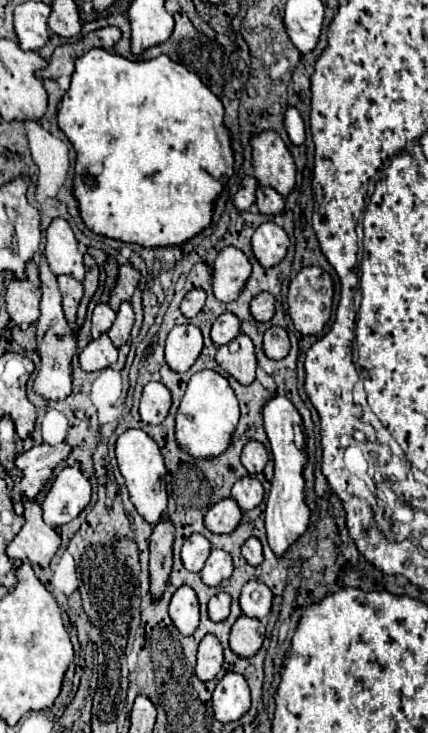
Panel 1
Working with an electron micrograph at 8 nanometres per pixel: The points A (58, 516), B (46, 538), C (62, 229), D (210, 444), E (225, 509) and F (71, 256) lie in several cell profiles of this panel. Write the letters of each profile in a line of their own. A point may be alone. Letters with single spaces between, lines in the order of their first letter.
A
B
C F
D
E

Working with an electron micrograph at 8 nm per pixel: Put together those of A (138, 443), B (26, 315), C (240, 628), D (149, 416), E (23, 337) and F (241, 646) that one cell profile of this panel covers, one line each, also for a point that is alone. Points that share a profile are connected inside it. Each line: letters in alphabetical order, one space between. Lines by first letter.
A
B
C F
D
E

